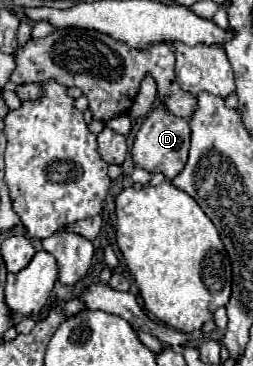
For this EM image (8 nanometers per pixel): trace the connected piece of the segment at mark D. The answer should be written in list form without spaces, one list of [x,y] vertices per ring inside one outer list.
[[[157,106],[143,118],[141,128],[135,132],[135,142],[131,148],[131,156],[135,166],[155,174],[163,172],[169,180],[173,180],[185,166],[189,152],[189,122],[185,118],[173,116],[165,106]]]

